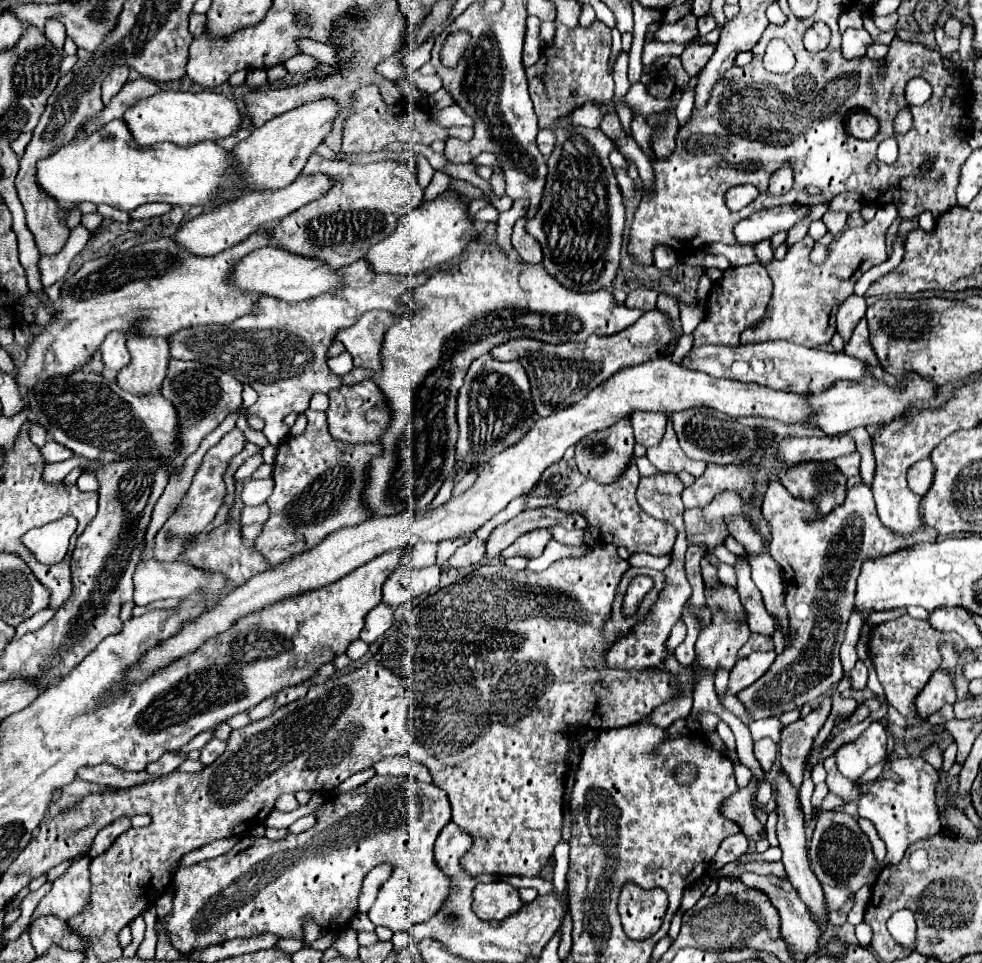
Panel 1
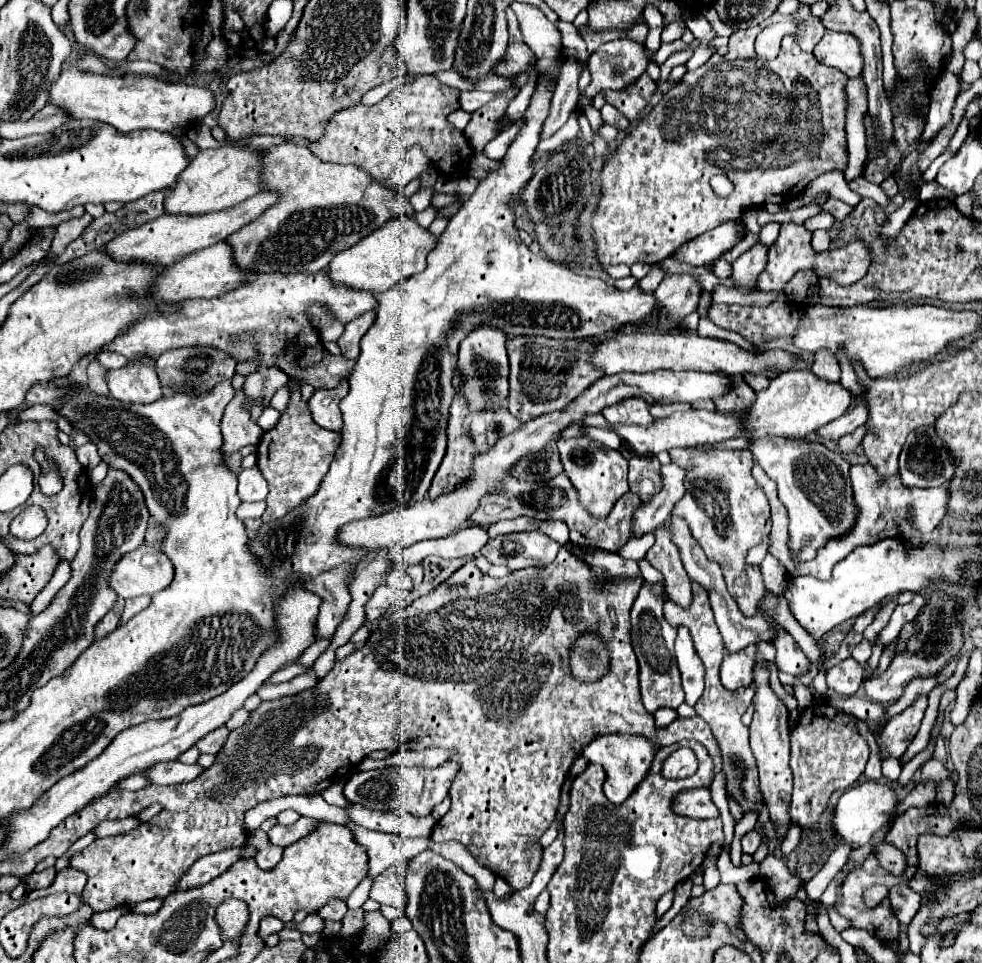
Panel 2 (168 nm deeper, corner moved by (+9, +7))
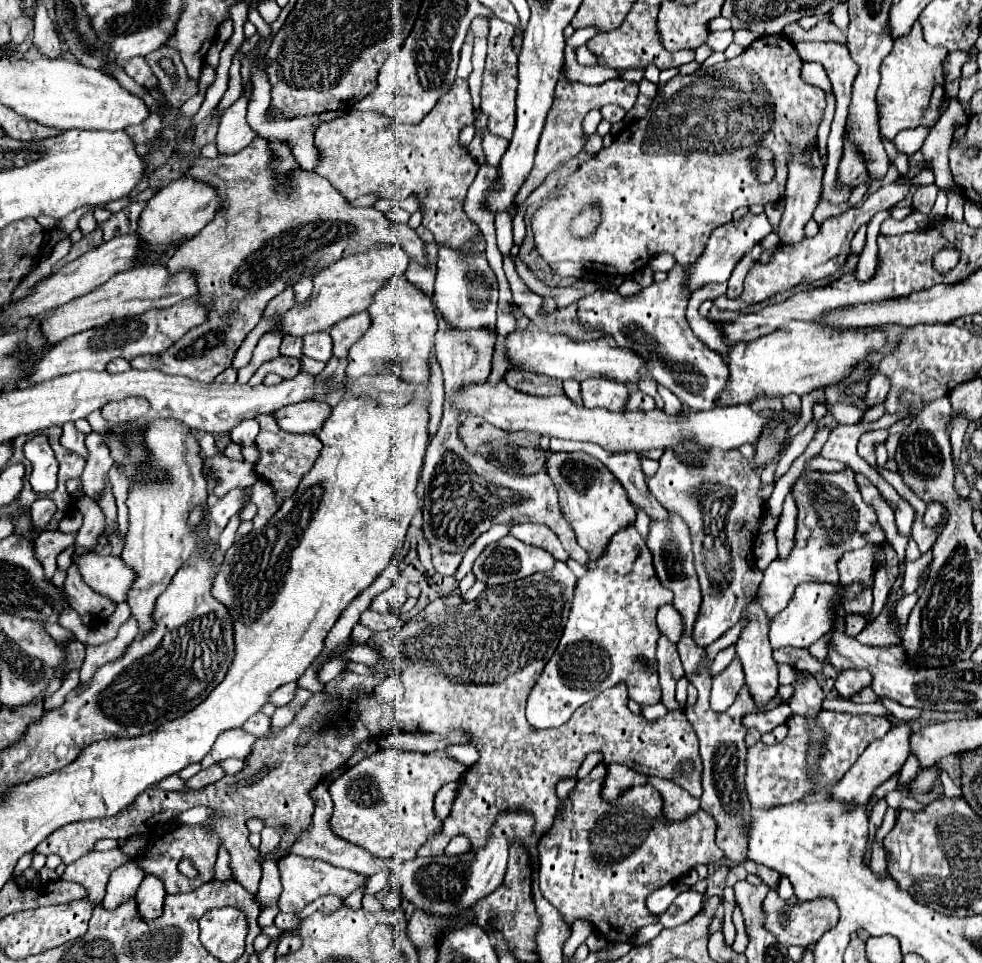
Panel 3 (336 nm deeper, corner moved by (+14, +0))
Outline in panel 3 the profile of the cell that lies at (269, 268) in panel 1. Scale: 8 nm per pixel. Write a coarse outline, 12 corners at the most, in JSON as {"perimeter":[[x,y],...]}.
{"perimeter":[[136,266],[46,314],[58,344],[198,294],[196,274]]}

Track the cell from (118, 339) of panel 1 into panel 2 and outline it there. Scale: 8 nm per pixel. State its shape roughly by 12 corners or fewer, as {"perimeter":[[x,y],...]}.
{"perimeter":[[111,351],[97,355],[105,369],[121,369],[127,357]]}

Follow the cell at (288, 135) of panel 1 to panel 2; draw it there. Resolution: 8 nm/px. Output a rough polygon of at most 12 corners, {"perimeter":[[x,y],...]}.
{"perimeter":[[257,149],[201,151],[167,195],[167,215],[233,207],[259,193]]}

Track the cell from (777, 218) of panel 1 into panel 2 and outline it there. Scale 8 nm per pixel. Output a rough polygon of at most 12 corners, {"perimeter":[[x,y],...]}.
{"perimeter":[[729,221],[681,245],[671,257],[701,267],[745,235]]}

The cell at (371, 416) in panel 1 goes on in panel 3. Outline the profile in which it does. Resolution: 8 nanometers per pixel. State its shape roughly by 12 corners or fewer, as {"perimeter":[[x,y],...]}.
{"perimeter":[[320,400],[274,412],[282,430],[318,434],[332,406]]}

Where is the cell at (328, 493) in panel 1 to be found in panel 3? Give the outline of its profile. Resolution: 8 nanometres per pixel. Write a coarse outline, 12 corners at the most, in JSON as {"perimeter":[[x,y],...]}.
{"perimeter":[[258,414],[256,476],[278,504],[294,496],[322,452],[318,436],[284,432]]}

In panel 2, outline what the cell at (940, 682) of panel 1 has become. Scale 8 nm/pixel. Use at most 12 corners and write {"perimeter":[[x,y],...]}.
{"perimeter":[[927,695],[879,733],[879,759],[899,759],[919,731]]}

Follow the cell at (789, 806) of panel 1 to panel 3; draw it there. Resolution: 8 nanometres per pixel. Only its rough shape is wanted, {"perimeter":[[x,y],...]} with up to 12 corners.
{"perimeter":[[746,606],[750,622],[736,642],[756,708],[776,698],[778,672],[768,620]]}

